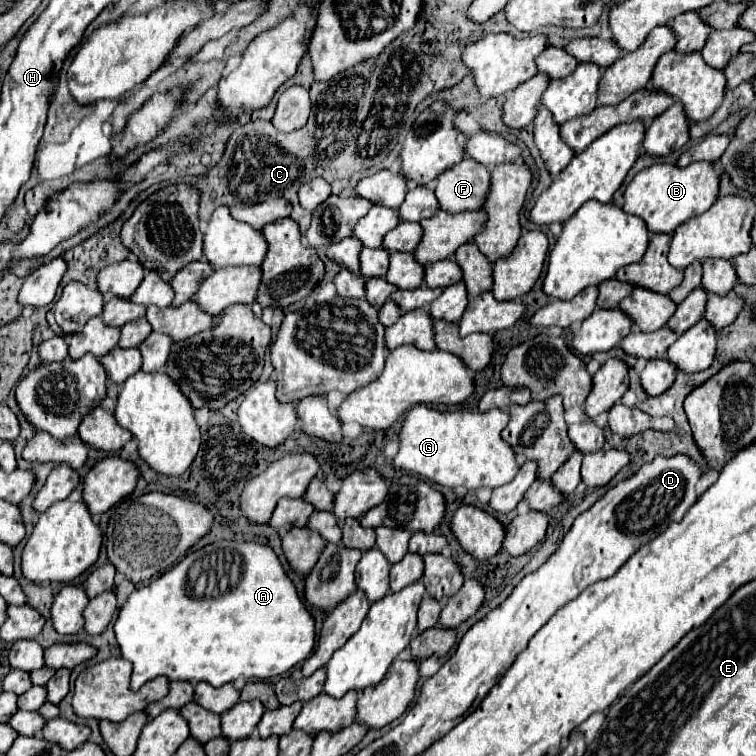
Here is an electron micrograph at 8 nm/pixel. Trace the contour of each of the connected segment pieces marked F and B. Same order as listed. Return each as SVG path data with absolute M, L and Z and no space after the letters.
M465 158L437 176L435 194L447 212L477 210L485 204L491 188L491 170L473 158Z
M707 160L693 162L685 168L679 168L677 164L667 164L667 162L653 164L641 170L629 182L625 190L623 210L627 214L641 216L647 222L647 228L651 232L669 234L669 232L675 232L675 228L683 224L687 218L693 218L709 210L709 206L719 196L719 180L721 180L721 172L717 172L713 162L707 162Z

